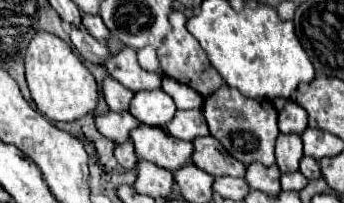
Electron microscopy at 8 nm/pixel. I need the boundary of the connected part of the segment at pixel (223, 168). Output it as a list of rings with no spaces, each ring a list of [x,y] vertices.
[[[207,135],[207,137],[197,137],[193,141],[195,145],[195,153],[193,153],[193,163],[211,173],[213,177],[245,177],[245,169],[247,165],[243,165],[241,161],[237,161],[235,157],[231,157],[221,143]]]

